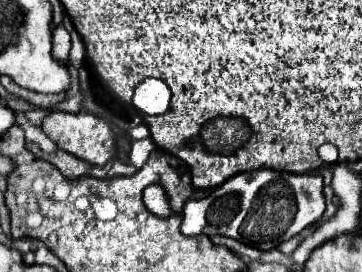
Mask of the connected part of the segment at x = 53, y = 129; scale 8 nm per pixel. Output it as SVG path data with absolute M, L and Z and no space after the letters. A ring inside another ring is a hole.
M52 111L42 121L42 131L66 153L72 153L74 157L94 165L104 167L108 161L116 157L116 139L112 127L94 113L64 113L64 111Z

